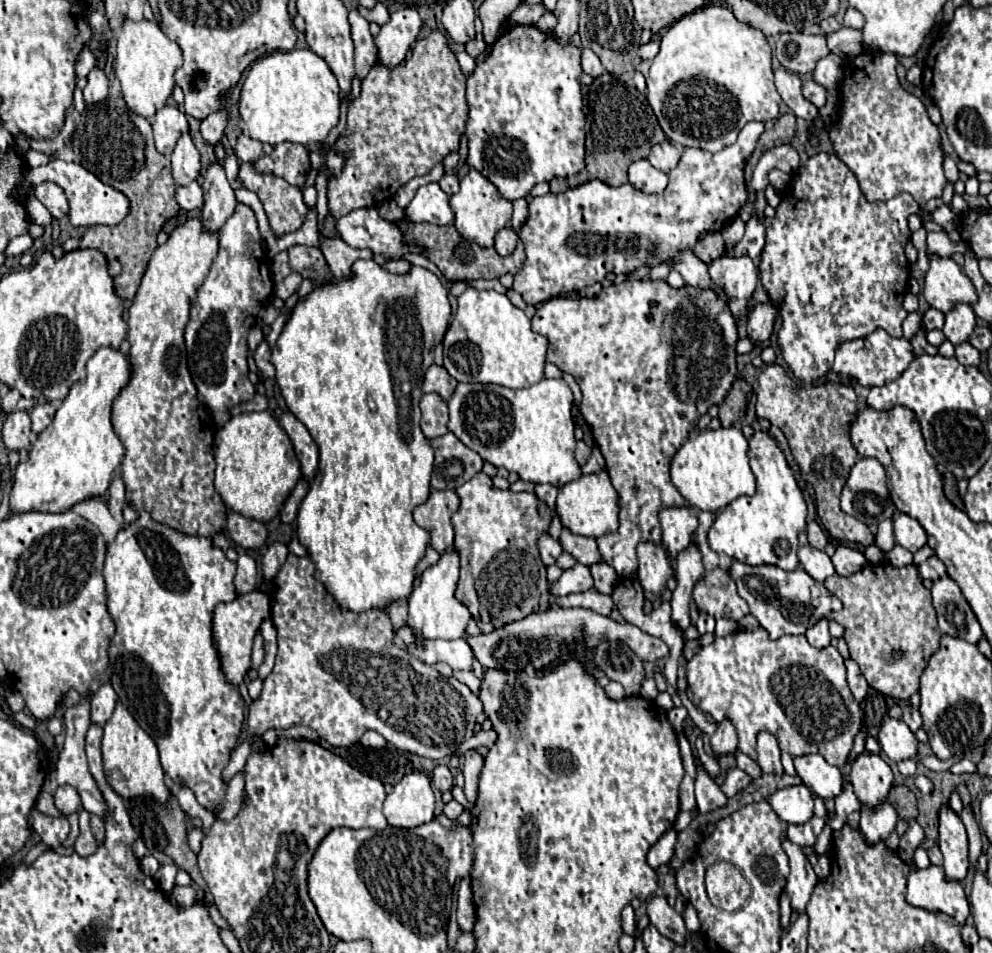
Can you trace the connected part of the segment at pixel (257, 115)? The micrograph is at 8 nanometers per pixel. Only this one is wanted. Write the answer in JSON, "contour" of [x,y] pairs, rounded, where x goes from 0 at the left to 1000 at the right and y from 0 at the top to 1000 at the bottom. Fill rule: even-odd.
{"contour":[[[315,52],[276,55],[258,63],[242,92],[242,124],[248,128],[252,143],[274,153],[282,149],[319,151],[341,130],[343,101],[341,86],[331,67]]]}

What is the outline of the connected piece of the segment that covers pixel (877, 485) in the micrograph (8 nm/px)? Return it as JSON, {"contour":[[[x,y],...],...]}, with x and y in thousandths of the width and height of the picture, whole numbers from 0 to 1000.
{"contour":[[[867,481],[849,514],[849,535],[879,552],[897,546],[903,531],[893,510],[891,489],[881,481]]]}

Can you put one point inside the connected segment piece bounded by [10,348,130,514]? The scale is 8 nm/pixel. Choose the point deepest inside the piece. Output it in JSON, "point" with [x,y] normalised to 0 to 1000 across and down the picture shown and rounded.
{"point":[74,482]}

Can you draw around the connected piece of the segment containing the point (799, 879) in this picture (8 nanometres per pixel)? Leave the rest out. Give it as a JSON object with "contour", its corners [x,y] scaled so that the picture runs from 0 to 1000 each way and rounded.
{"contour":[[[794,879],[788,884],[794,900],[796,900],[796,919],[794,919],[794,928],[792,928],[792,938],[796,942],[796,949],[800,953],[800,957],[808,959],[817,938],[825,925],[815,900],[810,898],[808,890],[804,886],[798,886]]]}

